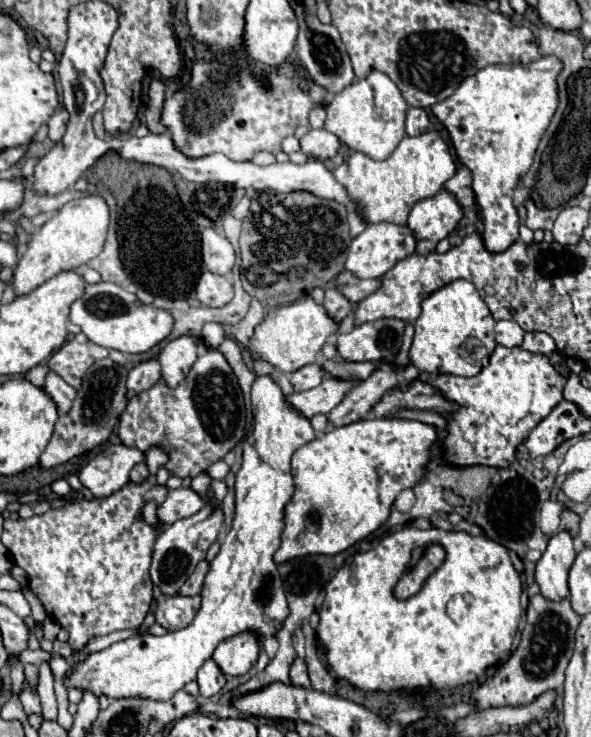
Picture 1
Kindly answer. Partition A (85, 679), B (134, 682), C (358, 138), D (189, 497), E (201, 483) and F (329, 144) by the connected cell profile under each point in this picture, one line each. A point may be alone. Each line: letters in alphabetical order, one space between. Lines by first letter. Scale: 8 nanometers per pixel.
A B
C
D
E
F

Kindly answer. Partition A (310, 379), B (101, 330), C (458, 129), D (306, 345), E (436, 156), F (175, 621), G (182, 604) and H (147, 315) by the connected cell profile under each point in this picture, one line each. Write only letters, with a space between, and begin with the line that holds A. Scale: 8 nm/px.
A
B H
C
D
E
F G

